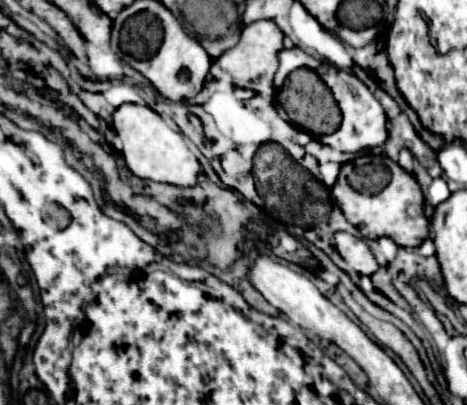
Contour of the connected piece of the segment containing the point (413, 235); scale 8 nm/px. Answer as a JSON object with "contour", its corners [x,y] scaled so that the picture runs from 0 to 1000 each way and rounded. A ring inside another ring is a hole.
{"contour":[[[822,388],[818,402],[835,417],[835,452],[814,477],[805,477],[805,481],[779,481],[771,472],[762,472],[745,452],[745,427],[741,427],[745,417],[737,417],[728,427],[719,457],[711,462],[711,486],[728,506],[732,526],[741,531],[741,541],[758,560],[767,560],[767,570],[775,580],[784,580],[788,590],[835,585],[857,610],[899,610],[904,595],[916,590],[916,580],[921,580],[921,546],[908,531],[904,462],[899,462],[899,452],[891,447],[891,437],[882,427],[865,422],[839,393]]]}

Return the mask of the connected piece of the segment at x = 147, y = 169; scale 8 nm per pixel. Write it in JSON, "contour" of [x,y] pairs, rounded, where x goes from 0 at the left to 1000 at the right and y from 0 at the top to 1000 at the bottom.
{"contour":[[[257,259],[240,284],[240,309],[261,343],[261,388],[274,417],[313,447],[360,452],[377,462],[411,462],[420,457],[420,437],[428,422],[428,402],[415,378],[398,363],[385,328],[368,323],[351,294],[313,259]]]}

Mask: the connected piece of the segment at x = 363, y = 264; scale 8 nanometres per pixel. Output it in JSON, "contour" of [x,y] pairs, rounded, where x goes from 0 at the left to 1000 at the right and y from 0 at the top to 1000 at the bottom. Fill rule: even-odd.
{"contour":[[[719,575],[715,610],[737,635],[737,644],[771,679],[797,679],[809,669],[809,649],[779,590],[749,575]]]}

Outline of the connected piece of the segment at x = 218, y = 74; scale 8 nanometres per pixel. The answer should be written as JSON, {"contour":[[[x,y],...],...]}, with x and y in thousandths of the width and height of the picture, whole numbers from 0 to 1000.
{"contour":[[[548,52],[548,57],[527,62],[514,86],[510,111],[454,151],[454,170],[450,170],[454,190],[467,200],[497,205],[518,220],[540,220],[570,240],[587,240],[591,230],[587,180],[595,170],[595,131],[608,121],[604,96],[608,96],[608,81],[600,77],[595,62],[587,62],[587,52]]]}

